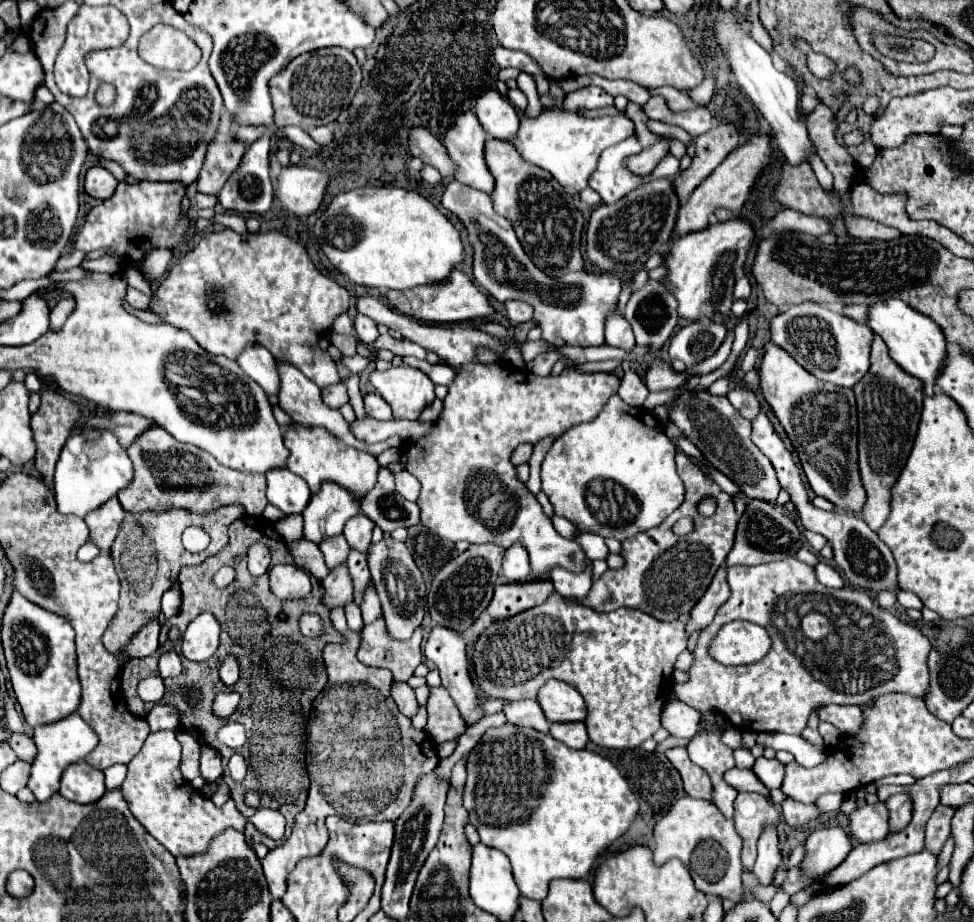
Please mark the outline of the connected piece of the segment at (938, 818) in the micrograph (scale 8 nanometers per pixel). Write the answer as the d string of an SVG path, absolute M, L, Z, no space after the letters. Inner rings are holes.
M938 806L926 826L926 852L940 856L948 836L950 836L950 818L954 814L954 808Z

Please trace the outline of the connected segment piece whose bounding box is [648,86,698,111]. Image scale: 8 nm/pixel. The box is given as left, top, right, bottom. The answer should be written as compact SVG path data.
M663 86L656 89L648 90L650 95L662 95L669 106L670 109L674 111L682 111L684 109L695 109L697 104L695 104L686 92L679 91L670 86Z

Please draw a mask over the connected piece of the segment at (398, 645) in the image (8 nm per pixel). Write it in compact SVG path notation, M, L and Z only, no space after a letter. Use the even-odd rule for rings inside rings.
M378 620L362 630L358 660L368 666L380 666L394 674L396 682L406 682L422 662L422 630L418 628L410 640L396 642L386 634L384 620Z

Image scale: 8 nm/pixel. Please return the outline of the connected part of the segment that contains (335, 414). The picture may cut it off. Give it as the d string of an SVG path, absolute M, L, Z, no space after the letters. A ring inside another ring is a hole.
M278 364L278 372L280 372L280 380L282 380L282 382L280 382L280 384L282 384L282 386L280 386L280 394L278 394L280 408L294 420L294 424L300 424L300 426L306 426L306 428L324 428L326 432L330 432L330 434L334 434L338 440L342 440L346 446L354 446L354 448L364 450L364 452L368 452L368 454L372 454L372 456L382 454L382 452L388 450L392 444L398 444L398 438L388 438L388 440L376 442L376 444L368 444L368 442L358 440L358 438L352 434L352 430L350 430L350 422L346 422L344 416L342 416L338 410L328 408L328 406L322 402L318 386L316 386L312 380L306 380L304 374L302 374L298 368L294 368L294 366L290 366L290 364Z

